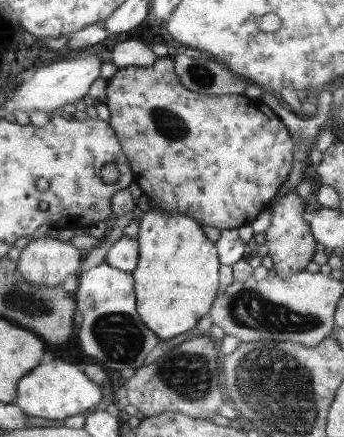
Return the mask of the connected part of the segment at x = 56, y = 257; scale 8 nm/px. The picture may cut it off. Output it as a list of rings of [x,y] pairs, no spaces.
[[[43,236],[32,240],[21,250],[21,256],[16,265],[25,281],[39,287],[57,287],[62,285],[69,275],[80,271],[84,254],[70,241],[57,240],[55,236]]]

